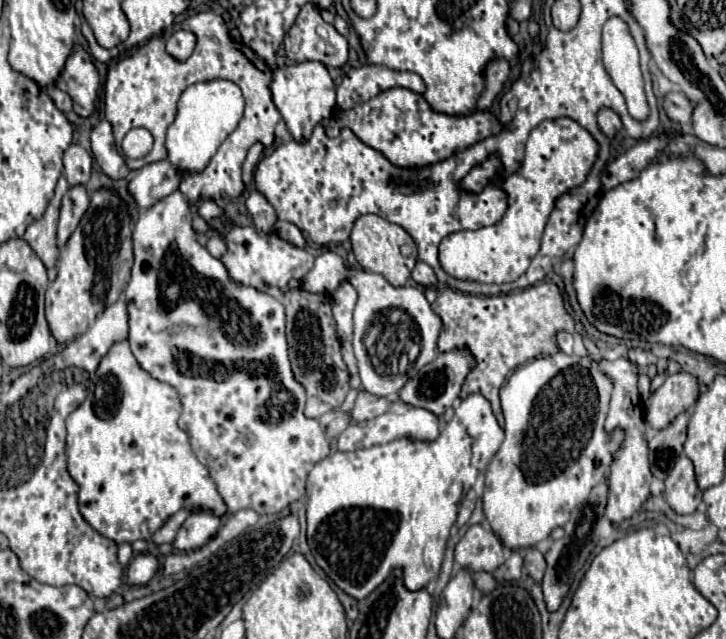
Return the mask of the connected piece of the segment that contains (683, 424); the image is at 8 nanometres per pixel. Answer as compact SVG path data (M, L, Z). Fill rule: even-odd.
M690 410L678 414L668 428L650 436L648 440L650 466L656 478L666 478L674 468L674 462L682 456L688 432L688 420L690 420Z

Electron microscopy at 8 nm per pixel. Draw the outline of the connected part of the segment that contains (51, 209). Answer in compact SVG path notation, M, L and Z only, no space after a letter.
M62 176L56 186L56 194L50 200L46 212L42 214L40 220L32 222L24 234L24 240L32 246L32 250L38 254L38 258L44 262L46 268L54 266L56 256L58 256L58 246L56 246L56 222L58 222L58 210L60 210L60 200L68 192L70 184Z

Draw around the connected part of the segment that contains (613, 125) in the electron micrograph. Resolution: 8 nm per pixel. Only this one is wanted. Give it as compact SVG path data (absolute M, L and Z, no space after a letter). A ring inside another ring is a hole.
M602 108L602 110L598 112L598 126L600 126L600 130L602 130L608 138L614 138L616 132L622 128L622 120L620 120L620 116L618 116L616 112L612 112L612 110L608 110L608 108Z

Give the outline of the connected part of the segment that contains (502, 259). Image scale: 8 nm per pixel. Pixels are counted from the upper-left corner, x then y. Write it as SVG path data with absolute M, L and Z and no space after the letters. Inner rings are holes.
M570 118L540 122L526 142L526 164L500 182L500 188L508 194L508 210L500 224L476 232L456 232L444 238L440 242L442 268L452 278L482 284L502 284L520 278L540 250L540 238L556 198L586 180L596 160L596 148L594 138ZM534 168L540 168L540 172L534 172Z

